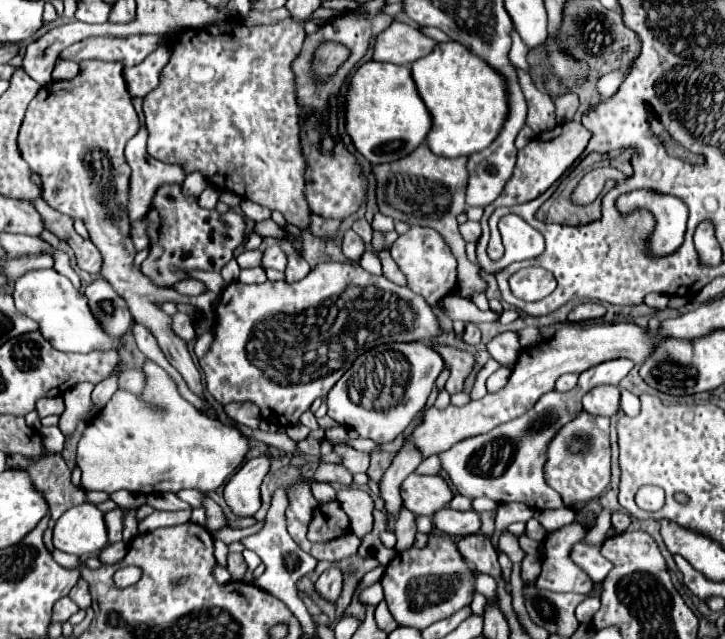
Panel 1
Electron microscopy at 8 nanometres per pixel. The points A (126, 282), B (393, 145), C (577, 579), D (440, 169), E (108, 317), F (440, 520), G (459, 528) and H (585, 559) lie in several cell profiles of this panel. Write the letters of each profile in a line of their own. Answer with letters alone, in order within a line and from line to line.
A
B
C
D
E
F G
H

